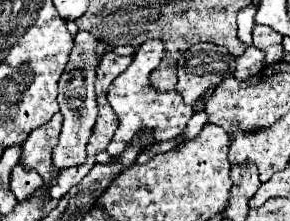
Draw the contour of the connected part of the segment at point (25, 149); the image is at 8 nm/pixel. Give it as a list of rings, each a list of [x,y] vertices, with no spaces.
[[[55,113],[49,123],[35,129],[21,145],[19,163],[27,169],[35,169],[43,177],[45,183],[49,183],[51,179],[57,177],[55,165],[51,163],[51,153],[53,153],[53,147],[57,145],[61,125],[63,125],[63,115]]]

